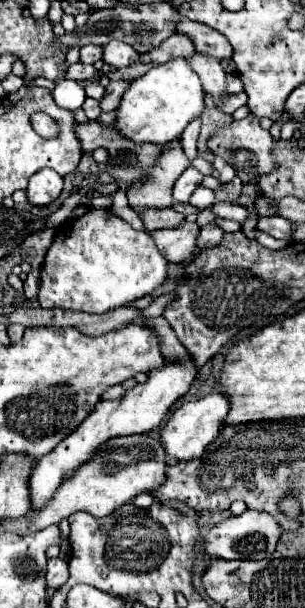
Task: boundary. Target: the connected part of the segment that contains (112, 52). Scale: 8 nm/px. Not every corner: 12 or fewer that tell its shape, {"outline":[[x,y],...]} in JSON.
{"outline":[[122,41],[104,45],[102,61],[120,69],[140,63],[140,55]]}

